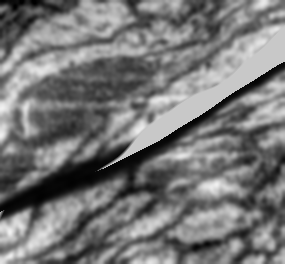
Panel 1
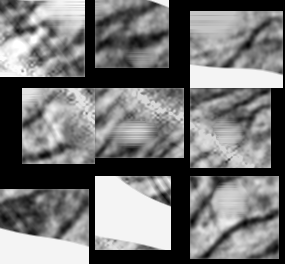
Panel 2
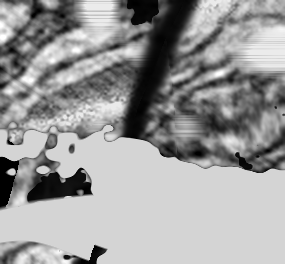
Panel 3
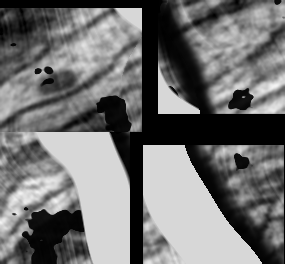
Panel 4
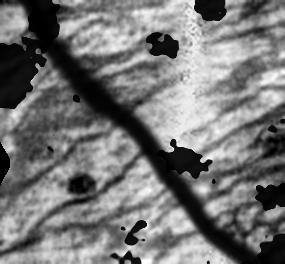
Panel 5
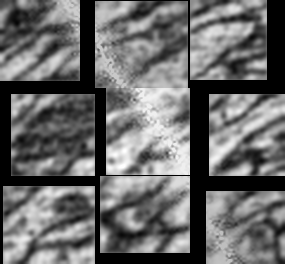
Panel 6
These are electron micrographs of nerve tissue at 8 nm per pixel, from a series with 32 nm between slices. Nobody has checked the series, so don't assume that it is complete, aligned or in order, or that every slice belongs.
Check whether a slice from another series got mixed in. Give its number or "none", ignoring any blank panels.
none

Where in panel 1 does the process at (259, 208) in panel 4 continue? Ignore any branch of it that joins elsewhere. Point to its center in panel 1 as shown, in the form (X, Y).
(265, 241)

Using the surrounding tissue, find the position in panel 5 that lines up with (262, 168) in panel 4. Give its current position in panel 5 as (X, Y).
(259, 168)

